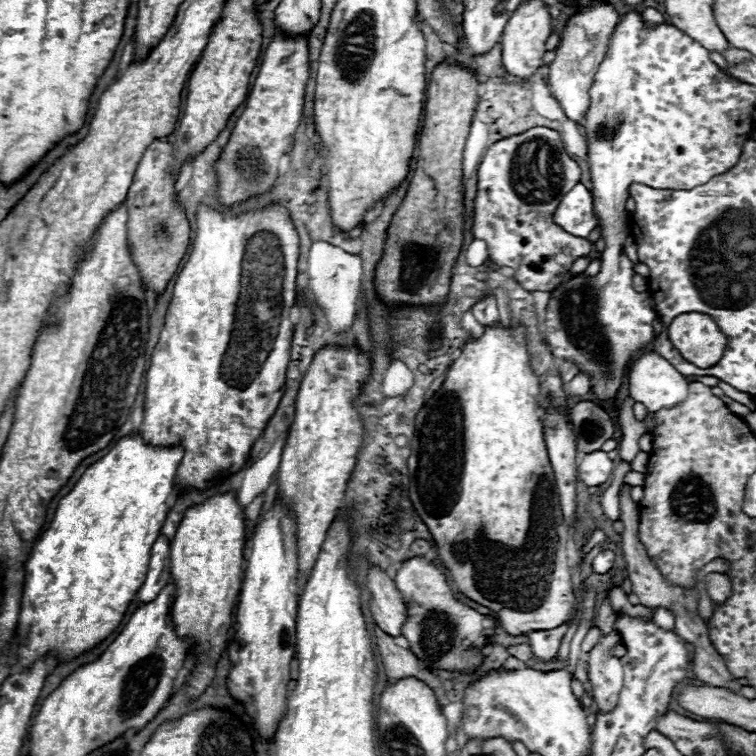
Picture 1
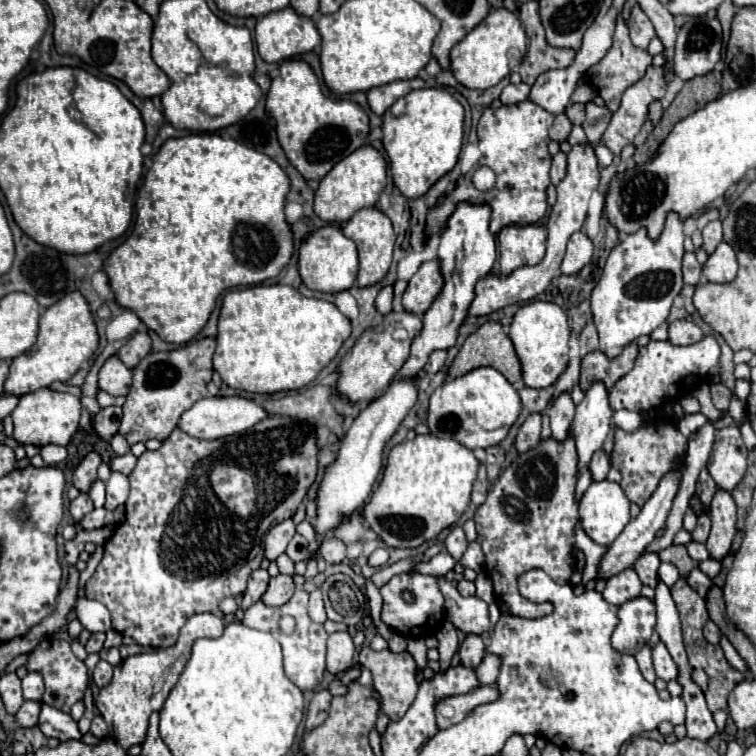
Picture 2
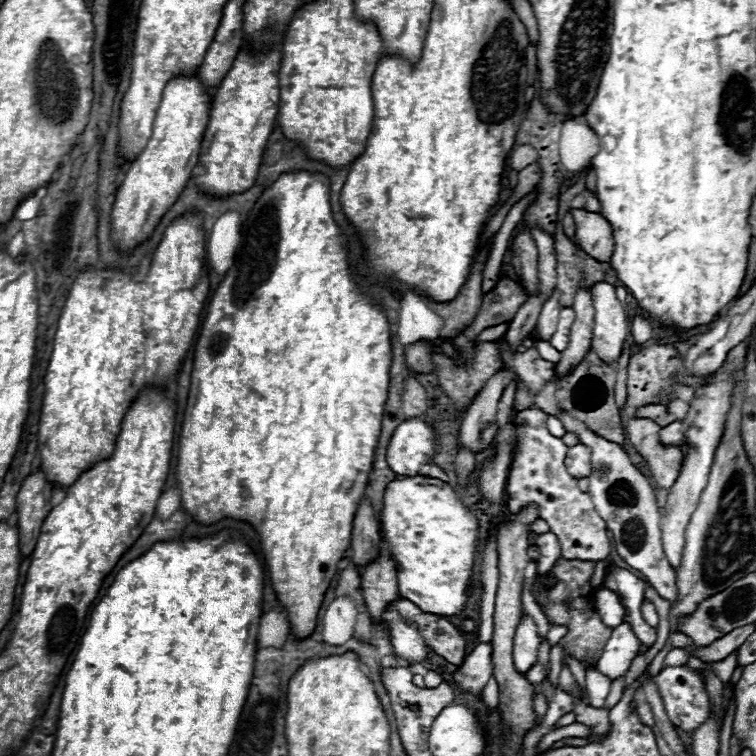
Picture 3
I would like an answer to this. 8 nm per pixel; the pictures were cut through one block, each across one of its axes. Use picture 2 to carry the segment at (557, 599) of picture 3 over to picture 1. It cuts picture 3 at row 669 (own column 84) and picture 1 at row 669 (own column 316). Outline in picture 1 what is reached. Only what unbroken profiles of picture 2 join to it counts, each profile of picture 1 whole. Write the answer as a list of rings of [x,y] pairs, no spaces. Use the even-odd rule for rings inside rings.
[[[416,556],[406,560],[400,566],[394,584],[406,604],[406,622],[402,626],[402,634],[410,642],[412,652],[430,668],[440,668],[448,672],[472,672],[472,668],[482,662],[482,648],[494,632],[494,626],[486,628],[488,620],[492,622],[492,616],[478,614],[458,602],[446,582],[442,568],[426,558]]]

